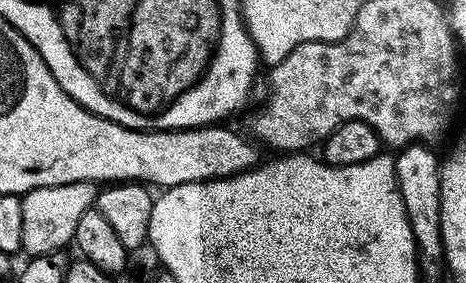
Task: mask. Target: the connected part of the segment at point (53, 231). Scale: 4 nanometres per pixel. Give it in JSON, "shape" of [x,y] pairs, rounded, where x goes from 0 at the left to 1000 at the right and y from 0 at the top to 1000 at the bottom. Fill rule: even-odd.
{"shape":[[[148,647],[69,668],[45,693],[45,753],[52,767],[52,852],[47,887],[71,908],[129,887],[152,855],[163,823],[163,792],[172,767],[204,728],[212,664],[197,647]]]}

